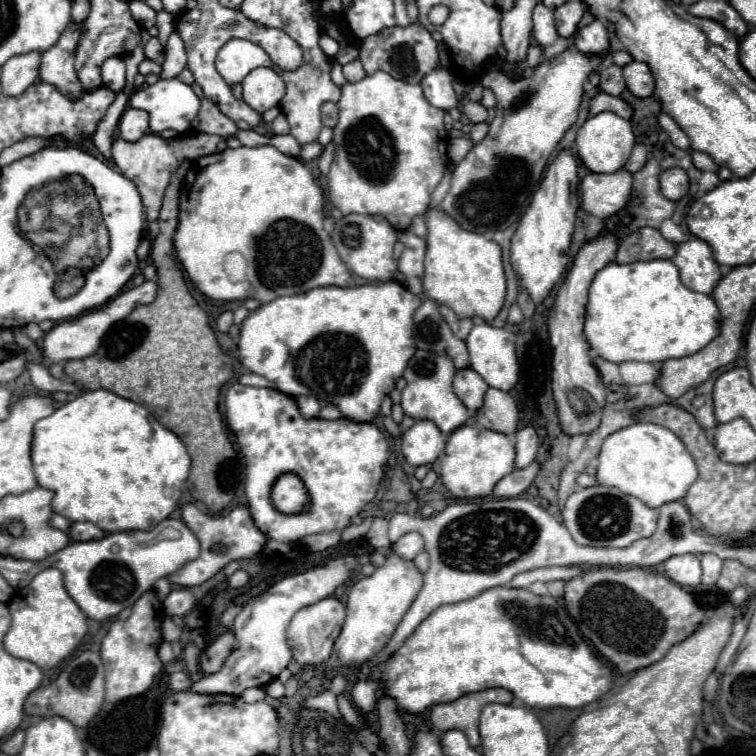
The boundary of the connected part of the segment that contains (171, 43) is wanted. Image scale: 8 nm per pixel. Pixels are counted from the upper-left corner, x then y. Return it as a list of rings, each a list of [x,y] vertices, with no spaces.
[[[173,32],[167,40],[167,46],[165,46],[165,62],[161,64],[161,78],[177,78],[183,68],[187,64],[187,54],[185,54],[185,48],[183,48],[183,40],[179,38],[177,32]]]

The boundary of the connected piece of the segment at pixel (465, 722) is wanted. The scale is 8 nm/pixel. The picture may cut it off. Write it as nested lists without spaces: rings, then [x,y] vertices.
[[[489,688],[473,694],[465,694],[453,702],[437,704],[431,708],[431,724],[439,730],[461,730],[469,738],[473,748],[479,746],[479,716],[489,702],[511,704],[513,694],[505,688]]]

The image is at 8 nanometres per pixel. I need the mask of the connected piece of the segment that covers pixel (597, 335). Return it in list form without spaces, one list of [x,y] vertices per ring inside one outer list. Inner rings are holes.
[[[647,260],[633,264],[611,262],[597,272],[587,302],[585,338],[595,356],[609,362],[663,362],[691,356],[705,348],[719,334],[719,310],[711,296],[689,290],[679,280],[679,270],[671,260]]]

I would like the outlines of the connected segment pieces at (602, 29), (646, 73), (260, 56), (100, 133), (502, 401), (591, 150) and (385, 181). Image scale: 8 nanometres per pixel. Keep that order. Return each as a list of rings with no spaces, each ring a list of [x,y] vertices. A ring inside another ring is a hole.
[[[593,20],[591,24],[583,26],[575,34],[575,48],[585,54],[597,54],[605,52],[609,48],[609,32],[603,20]]]
[[[631,62],[623,68],[623,74],[625,74],[627,88],[631,90],[631,94],[635,94],[639,98],[647,98],[647,96],[653,94],[655,80],[653,80],[653,74],[651,74],[647,64]]]
[[[229,40],[219,50],[215,65],[229,86],[241,83],[243,78],[257,66],[277,68],[271,62],[269,54],[263,52],[263,48],[255,48],[255,44],[249,40]]]
[[[119,92],[117,98],[113,100],[113,104],[109,106],[109,110],[105,112],[105,116],[101,118],[101,122],[97,124],[97,130],[89,136],[89,140],[97,146],[97,150],[105,156],[108,161],[112,160],[111,142],[113,142],[113,132],[117,128],[117,122],[123,114],[123,110],[127,108],[127,94]]]
[[[489,388],[485,392],[481,410],[473,412],[471,418],[475,424],[479,424],[483,428],[503,432],[503,434],[513,434],[517,430],[519,410],[509,392]]]
[[[605,112],[605,114],[587,118],[587,122],[577,130],[575,146],[577,146],[579,158],[591,172],[597,174],[617,172],[619,168],[625,166],[625,162],[635,146],[635,134],[633,134],[629,120],[625,120],[613,112]]]
[[[375,72],[373,76],[365,76],[361,82],[355,84],[345,84],[341,88],[341,100],[337,102],[339,106],[339,122],[333,128],[333,144],[337,146],[335,150],[335,162],[331,164],[331,170],[327,174],[327,184],[329,184],[329,198],[333,202],[333,206],[337,206],[343,214],[371,214],[371,216],[383,216],[395,230],[407,230],[413,222],[415,216],[421,216],[427,208],[429,208],[429,200],[431,200],[431,192],[435,190],[435,186],[439,184],[445,168],[447,168],[447,132],[443,128],[443,110],[433,108],[425,96],[419,84],[407,84],[401,80],[391,78],[387,72]]]

